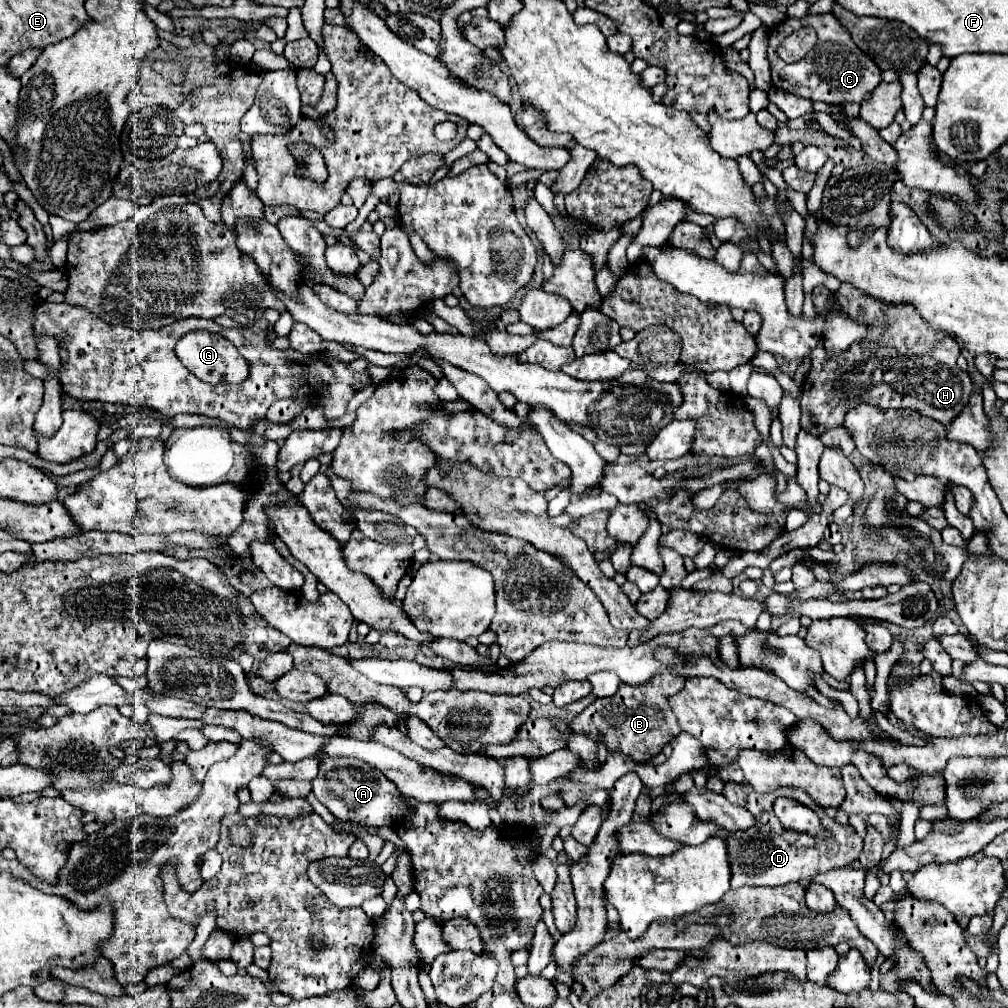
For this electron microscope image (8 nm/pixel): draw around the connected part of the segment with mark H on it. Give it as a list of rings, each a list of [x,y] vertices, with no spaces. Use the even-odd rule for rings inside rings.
[[[842,282],[836,290],[836,296],[840,296],[840,304],[848,308],[850,316],[856,316],[856,320],[864,320],[866,324],[880,324],[880,320],[892,320],[892,328],[888,328],[888,336],[880,340],[880,344],[854,344],[848,352],[840,356],[824,356],[824,348],[816,348],[812,352],[812,366],[802,386],[802,428],[806,428],[810,434],[822,434],[830,428],[842,426],[844,412],[848,408],[854,408],[860,402],[868,402],[880,408],[912,408],[918,410],[922,416],[934,418],[942,424],[950,424],[960,412],[970,404],[972,396],[972,378],[968,372],[962,372],[956,366],[956,358],[960,354],[960,346],[956,340],[940,330],[934,330],[912,304],[886,304],[884,300],[878,300],[874,296],[868,296],[860,290],[856,290],[852,284]]]

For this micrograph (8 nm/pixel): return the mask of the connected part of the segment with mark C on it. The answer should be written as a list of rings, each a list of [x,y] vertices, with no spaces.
[[[828,12],[820,16],[808,16],[808,26],[812,26],[818,34],[814,52],[810,52],[806,58],[794,64],[786,64],[778,58],[776,48],[780,42],[804,26],[802,18],[786,18],[778,26],[770,30],[768,38],[768,60],[770,60],[770,72],[772,72],[772,84],[784,92],[790,92],[800,98],[808,98],[812,102],[826,102],[830,106],[840,106],[844,102],[864,102],[872,94],[872,90],[882,80],[880,68],[874,64],[872,58],[868,58],[850,38],[850,32]]]

